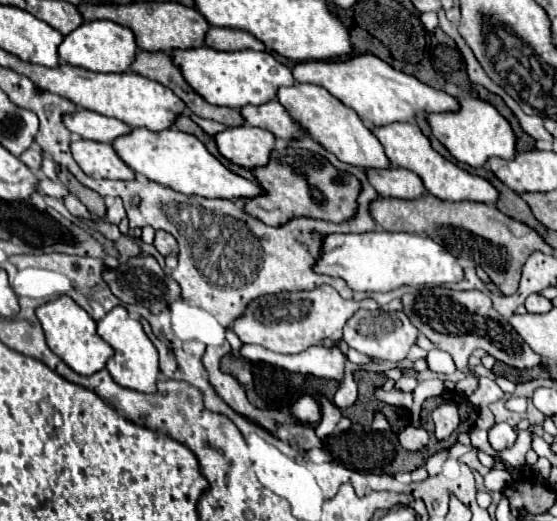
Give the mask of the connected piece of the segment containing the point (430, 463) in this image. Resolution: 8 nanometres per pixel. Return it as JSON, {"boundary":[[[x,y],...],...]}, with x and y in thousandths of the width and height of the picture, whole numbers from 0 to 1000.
{"boundary":[[[792,864],[792,868],[785,868],[785,871],[777,871],[777,875],[770,875],[770,879],[767,879],[763,898],[767,898],[770,914],[781,914],[781,910],[788,910],[788,906],[792,906],[795,887],[803,883],[803,875],[806,875],[806,868],[803,868],[803,864]]]}

